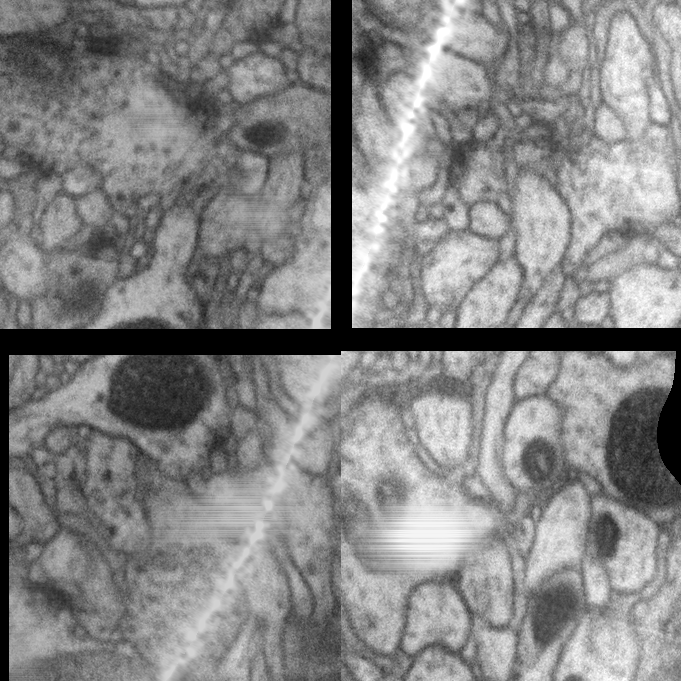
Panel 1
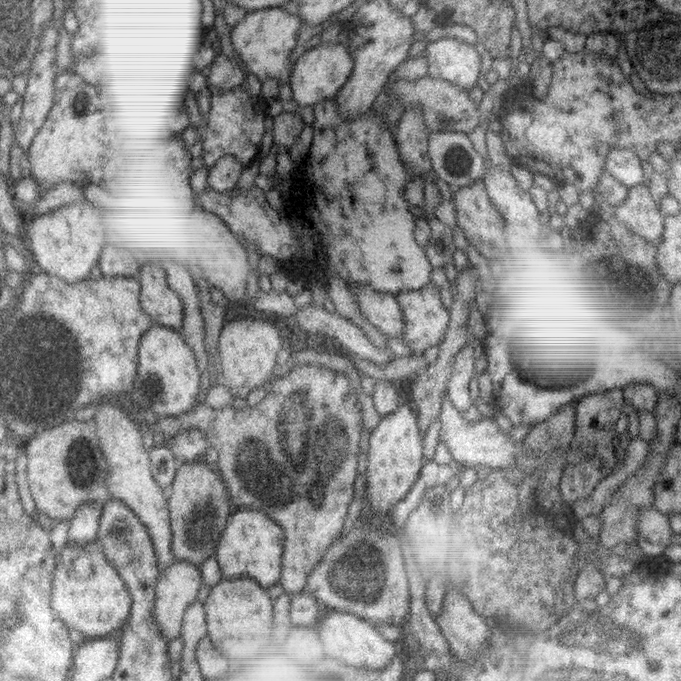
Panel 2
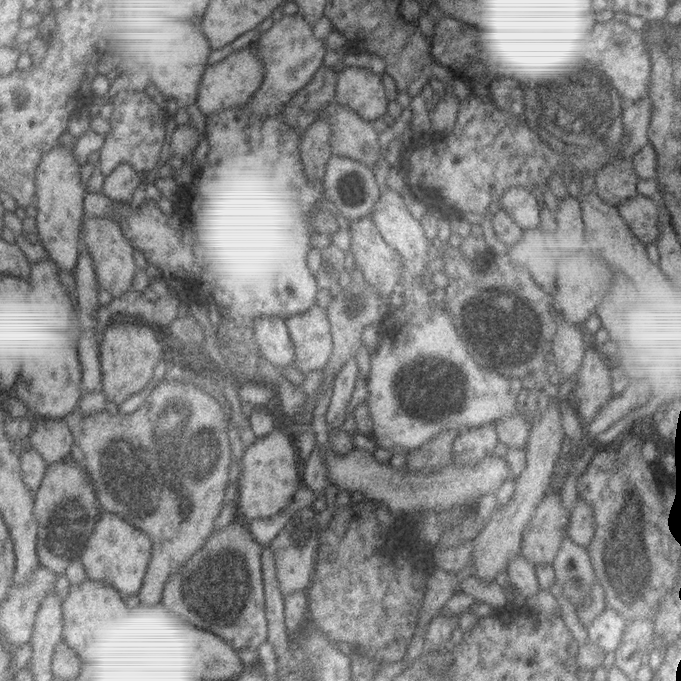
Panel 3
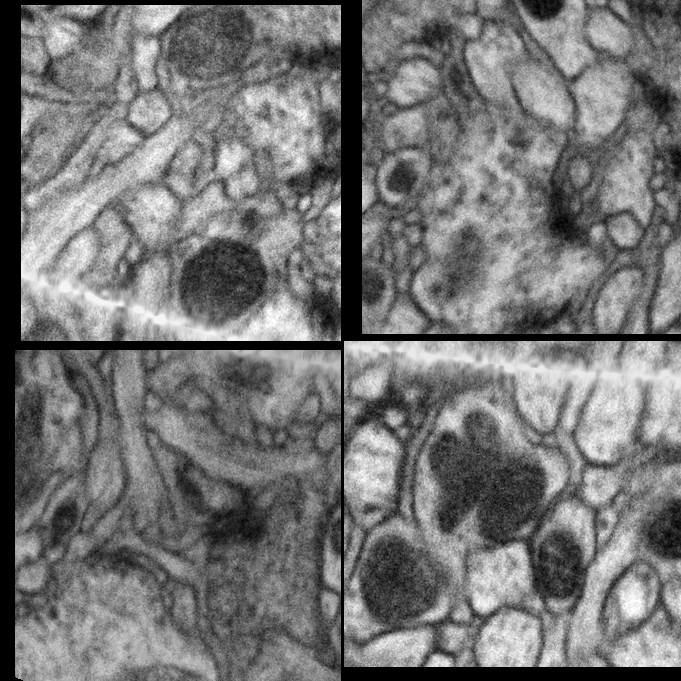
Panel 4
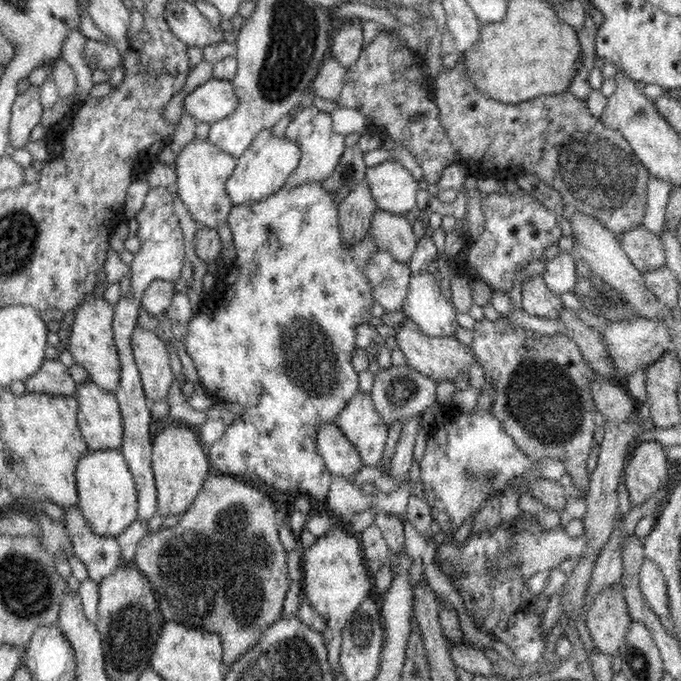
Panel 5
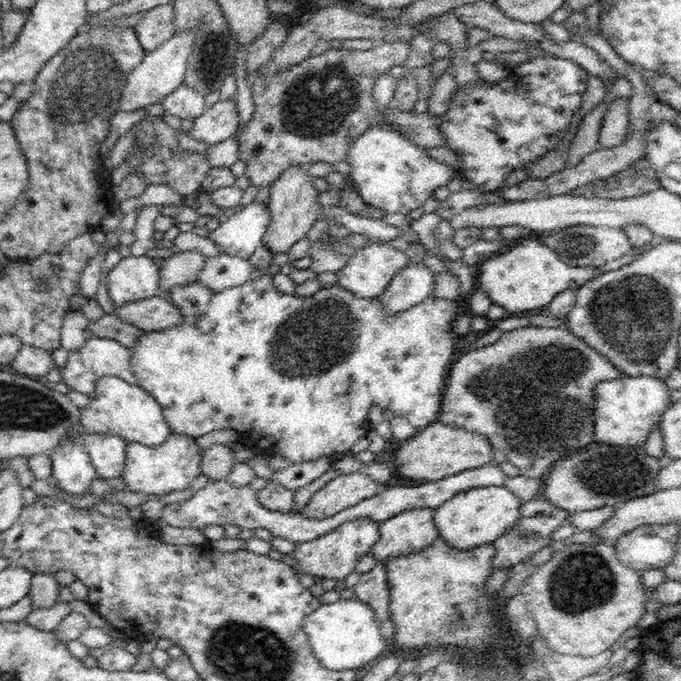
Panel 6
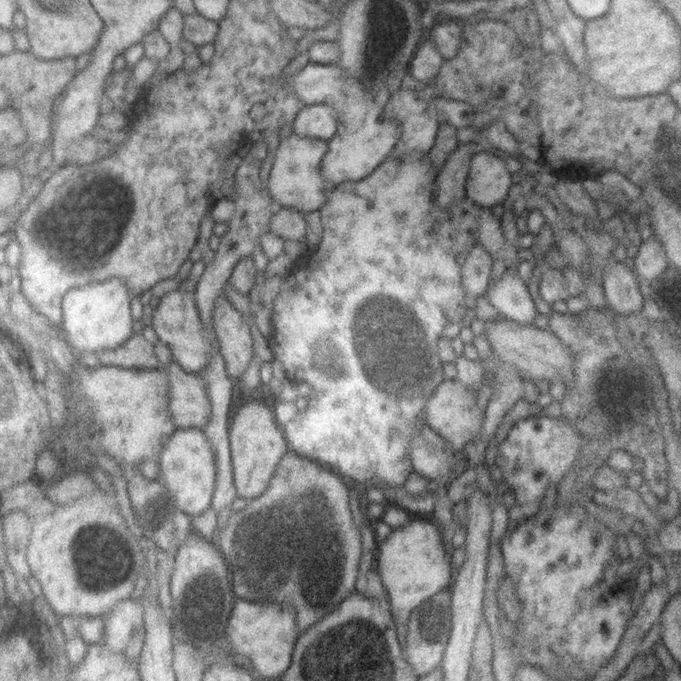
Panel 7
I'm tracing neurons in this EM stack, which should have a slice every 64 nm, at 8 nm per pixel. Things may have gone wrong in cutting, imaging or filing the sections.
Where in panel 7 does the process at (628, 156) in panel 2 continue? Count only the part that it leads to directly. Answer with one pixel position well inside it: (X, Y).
(651, 260)

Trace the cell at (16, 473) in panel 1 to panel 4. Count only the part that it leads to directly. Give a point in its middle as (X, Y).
(104, 478)

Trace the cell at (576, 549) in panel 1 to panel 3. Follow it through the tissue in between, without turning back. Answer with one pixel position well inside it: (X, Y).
(10, 495)

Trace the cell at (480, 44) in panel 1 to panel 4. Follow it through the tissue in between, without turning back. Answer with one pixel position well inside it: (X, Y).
(605, 32)

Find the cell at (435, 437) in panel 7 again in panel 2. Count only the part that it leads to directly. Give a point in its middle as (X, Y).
(383, 311)

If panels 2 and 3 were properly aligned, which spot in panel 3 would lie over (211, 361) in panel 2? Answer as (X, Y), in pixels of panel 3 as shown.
(89, 367)

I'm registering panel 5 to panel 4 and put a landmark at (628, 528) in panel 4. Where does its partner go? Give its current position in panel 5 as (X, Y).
(66, 593)

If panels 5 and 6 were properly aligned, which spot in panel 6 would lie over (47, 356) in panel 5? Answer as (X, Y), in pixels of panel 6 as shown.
(353, 599)

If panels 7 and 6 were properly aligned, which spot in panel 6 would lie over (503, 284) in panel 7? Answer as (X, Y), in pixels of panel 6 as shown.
(231, 241)

